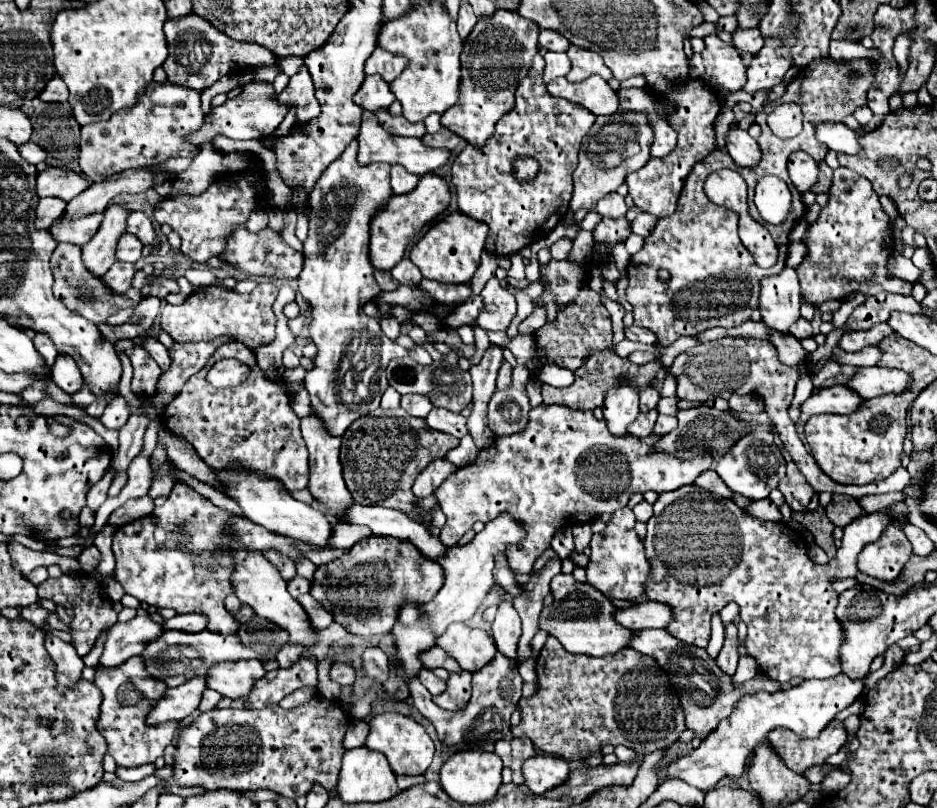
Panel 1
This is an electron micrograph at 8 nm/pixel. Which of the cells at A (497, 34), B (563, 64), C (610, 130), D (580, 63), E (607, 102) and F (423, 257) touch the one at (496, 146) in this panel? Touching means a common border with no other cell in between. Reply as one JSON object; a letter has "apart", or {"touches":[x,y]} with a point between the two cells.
{"A":{"touches":[507,111]},"B":{"touches":[543,70]},"C":{"touches":[577,163]},"D":"apart","E":{"touches":[569,101]},"F":{"touches":[480,221]}}

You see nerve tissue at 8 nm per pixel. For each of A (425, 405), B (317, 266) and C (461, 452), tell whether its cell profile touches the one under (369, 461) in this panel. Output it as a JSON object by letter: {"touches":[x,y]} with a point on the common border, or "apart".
{"A":{"touches":[410,414]},"B":{"touches":[357,419]},"C":{"touches":[451,449]}}

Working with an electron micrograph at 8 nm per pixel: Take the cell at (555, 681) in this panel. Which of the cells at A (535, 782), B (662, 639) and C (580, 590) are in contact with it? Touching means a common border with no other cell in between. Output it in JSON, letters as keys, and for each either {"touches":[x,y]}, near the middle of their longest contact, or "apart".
{"A":{"touches":[552,755]},"B":{"touches":[649,656]},"C":{"touches":[584,654]}}

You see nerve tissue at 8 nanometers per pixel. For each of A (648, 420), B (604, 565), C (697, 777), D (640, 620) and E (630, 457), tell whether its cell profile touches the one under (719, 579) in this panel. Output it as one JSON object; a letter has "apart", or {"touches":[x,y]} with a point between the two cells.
{"A":"apart","B":{"touches":[648,563]},"C":{"touches":[822,678]},"D":{"touches":[667,606]},"E":{"touches":[676,489]}}

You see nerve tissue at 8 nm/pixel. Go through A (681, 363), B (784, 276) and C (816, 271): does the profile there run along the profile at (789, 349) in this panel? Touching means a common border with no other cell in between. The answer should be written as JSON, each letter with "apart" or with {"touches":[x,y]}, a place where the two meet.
{"A":{"touches":[778,355]},"B":{"touches":[780,331]},"C":"apart"}

